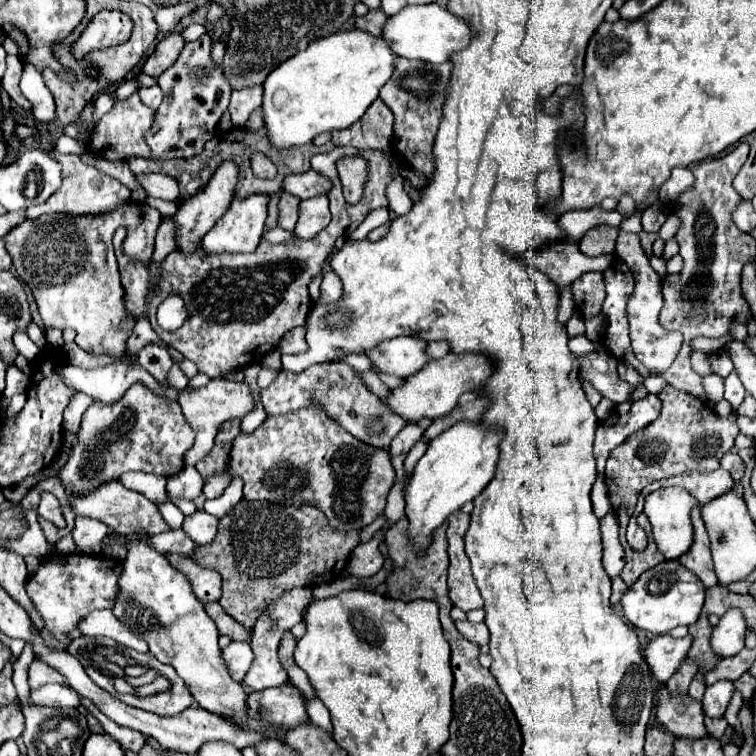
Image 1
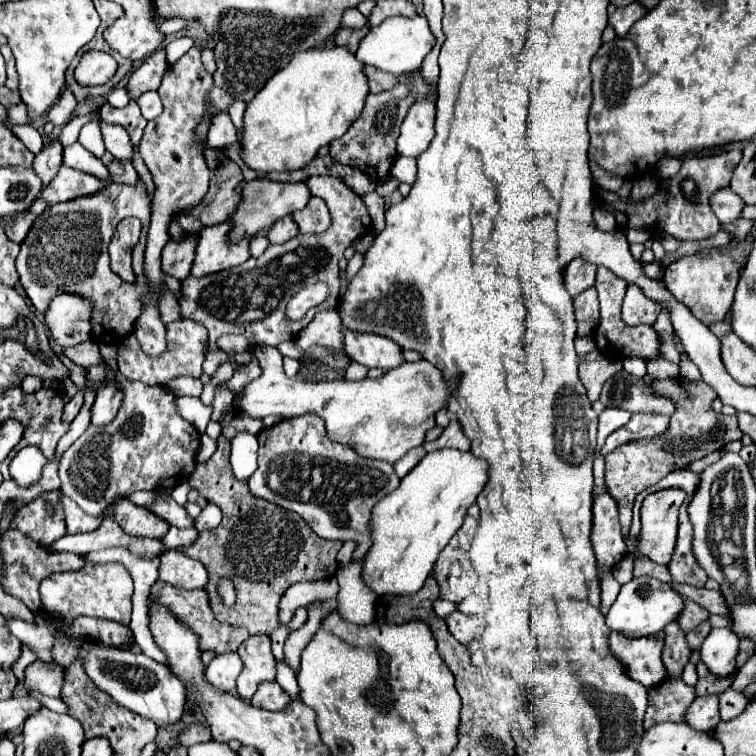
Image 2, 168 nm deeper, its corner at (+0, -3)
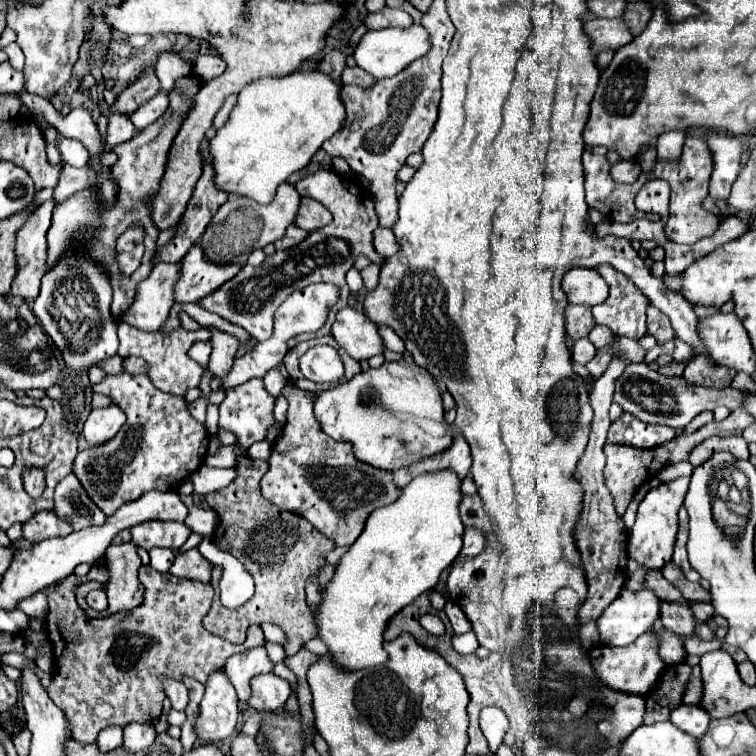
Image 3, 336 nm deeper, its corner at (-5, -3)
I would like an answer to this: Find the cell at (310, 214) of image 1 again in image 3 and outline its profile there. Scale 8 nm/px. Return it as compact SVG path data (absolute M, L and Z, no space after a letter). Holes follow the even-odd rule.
M301 198L299 210L295 216L295 226L313 232L313 230L325 226L327 222L331 222L331 212L321 202L317 202L313 198Z

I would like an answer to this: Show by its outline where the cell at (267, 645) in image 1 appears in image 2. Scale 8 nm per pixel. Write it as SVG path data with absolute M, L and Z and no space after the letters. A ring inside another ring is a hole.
M266 634L250 636L242 642L238 654L244 662L244 670L238 676L236 692L240 698L250 700L262 682L276 680L276 658L270 648L270 638Z

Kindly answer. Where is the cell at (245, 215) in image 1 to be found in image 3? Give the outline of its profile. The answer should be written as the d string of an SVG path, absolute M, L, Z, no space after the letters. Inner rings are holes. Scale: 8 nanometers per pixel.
M195 244L185 258L179 262L179 278L173 286L173 296L177 304L199 302L205 296L219 290L227 280L231 280L241 266L217 266L203 262L203 252Z

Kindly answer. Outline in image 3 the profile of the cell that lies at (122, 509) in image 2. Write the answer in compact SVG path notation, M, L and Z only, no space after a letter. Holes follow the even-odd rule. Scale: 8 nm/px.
M151 520L139 526L131 528L133 540L137 542L137 546L151 550L151 548L171 548L171 550L179 550L191 530L189 526L185 526L183 522L161 522L161 520Z

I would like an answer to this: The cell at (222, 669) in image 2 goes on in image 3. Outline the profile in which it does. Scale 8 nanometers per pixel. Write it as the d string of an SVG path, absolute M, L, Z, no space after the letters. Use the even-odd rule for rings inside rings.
M217 670L205 684L205 694L199 704L199 716L195 722L195 734L203 742L219 742L233 734L239 714L239 698L227 682L227 674Z

